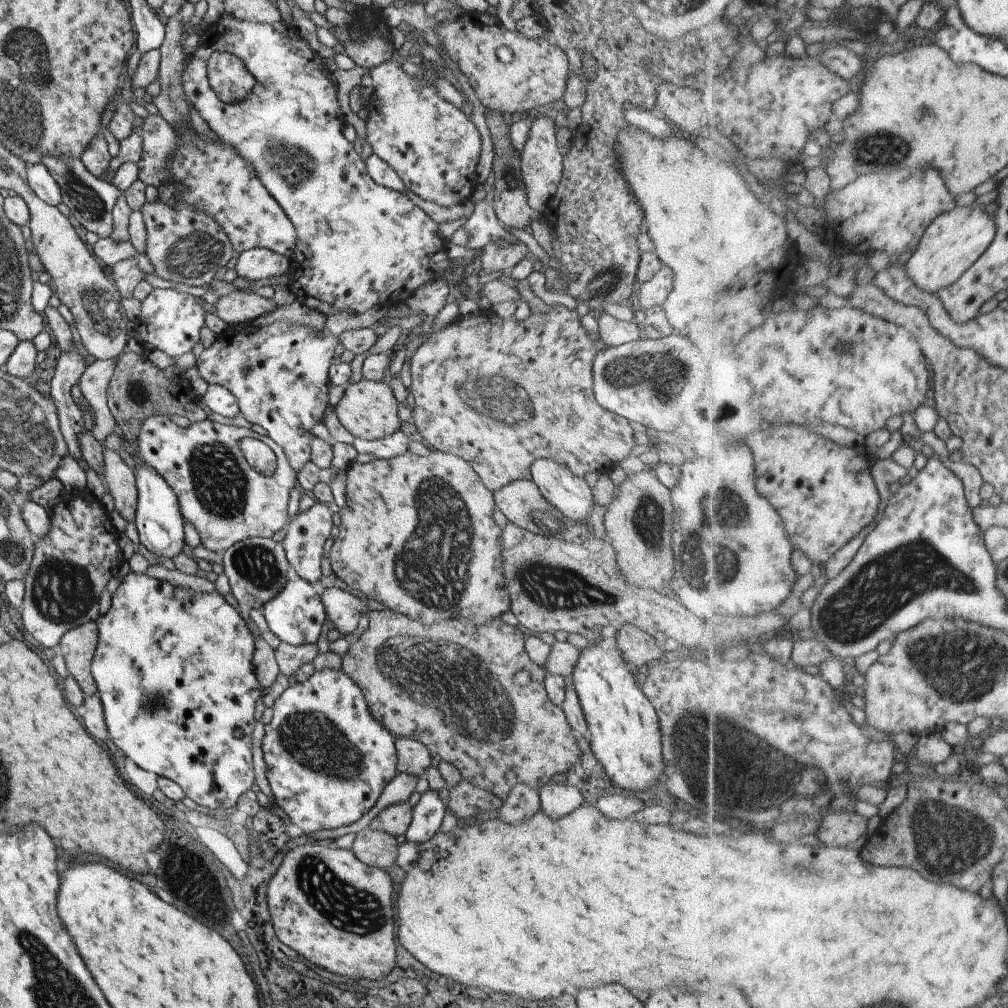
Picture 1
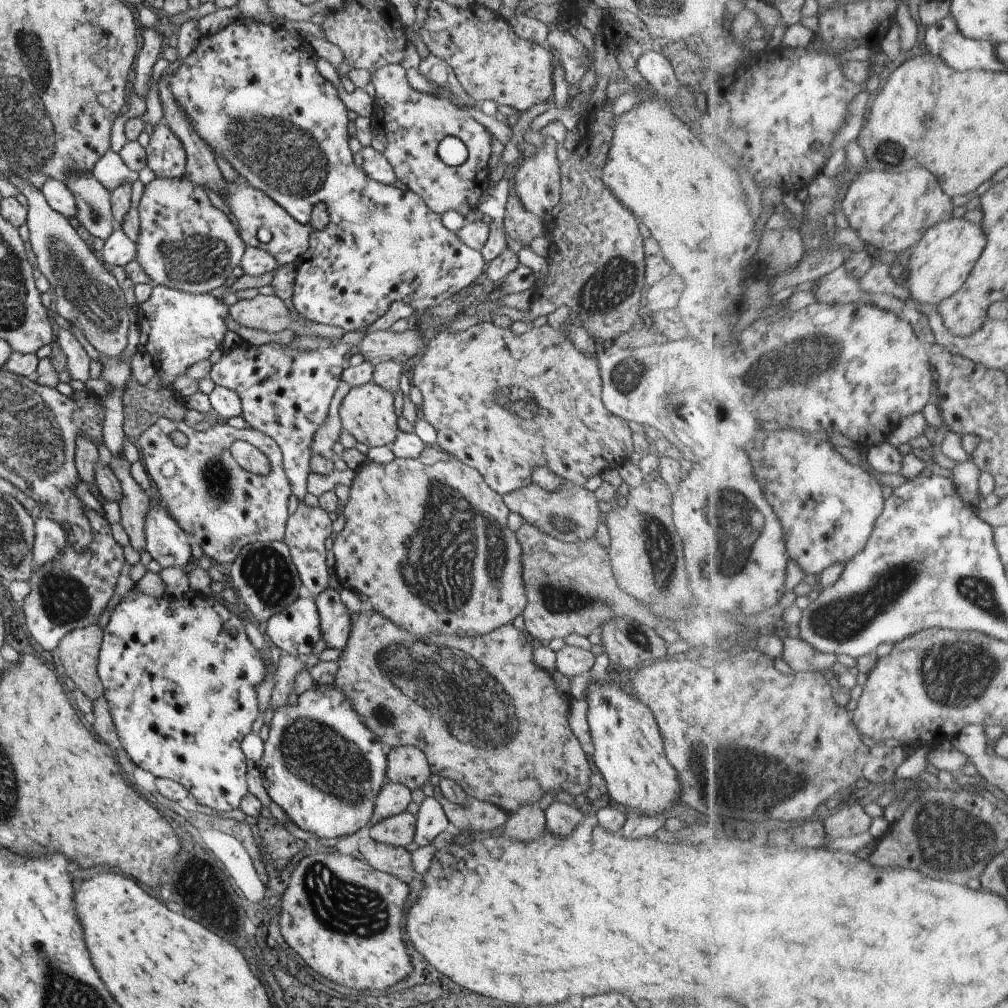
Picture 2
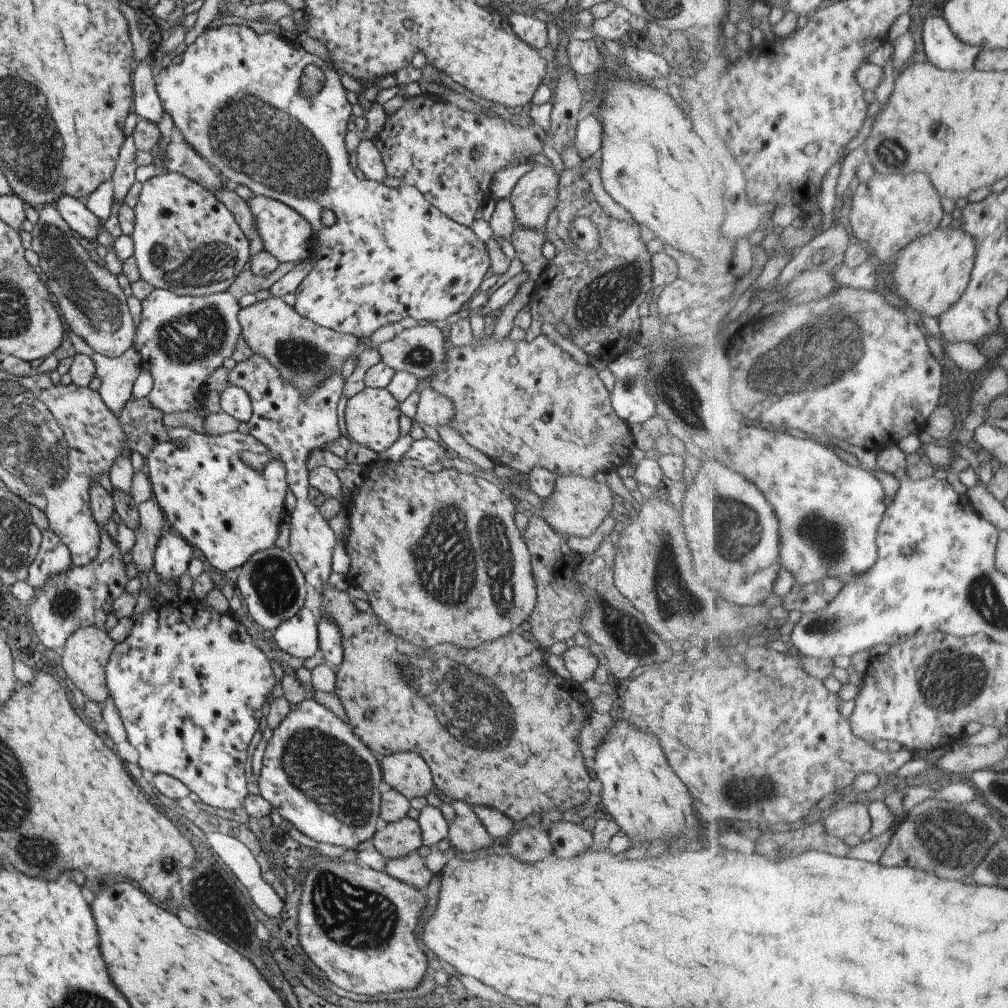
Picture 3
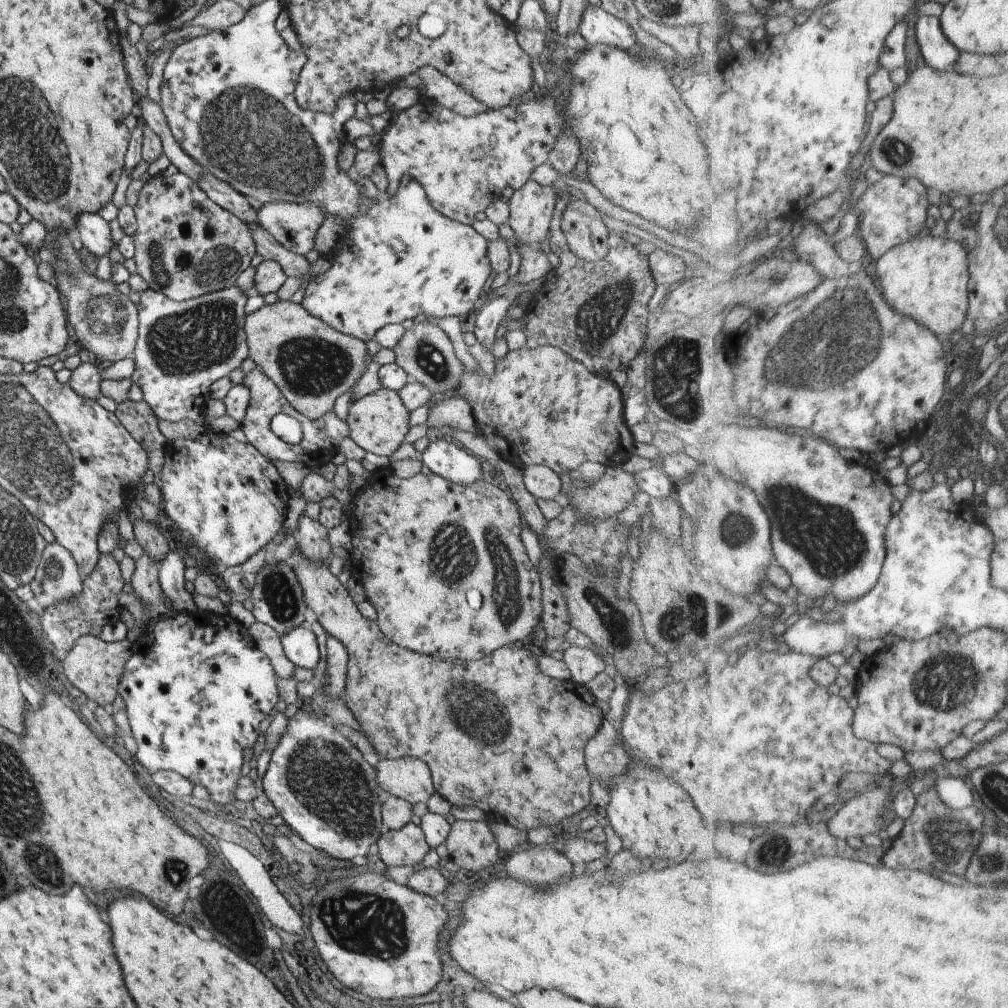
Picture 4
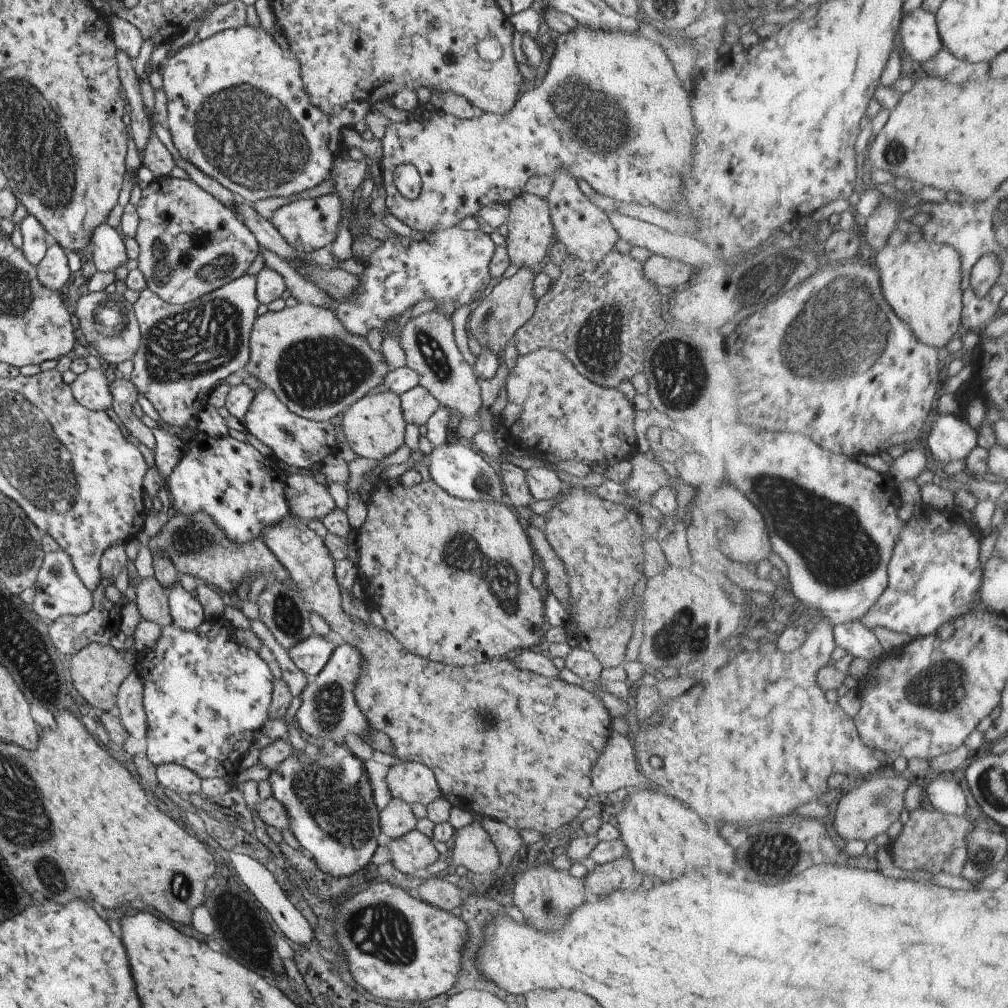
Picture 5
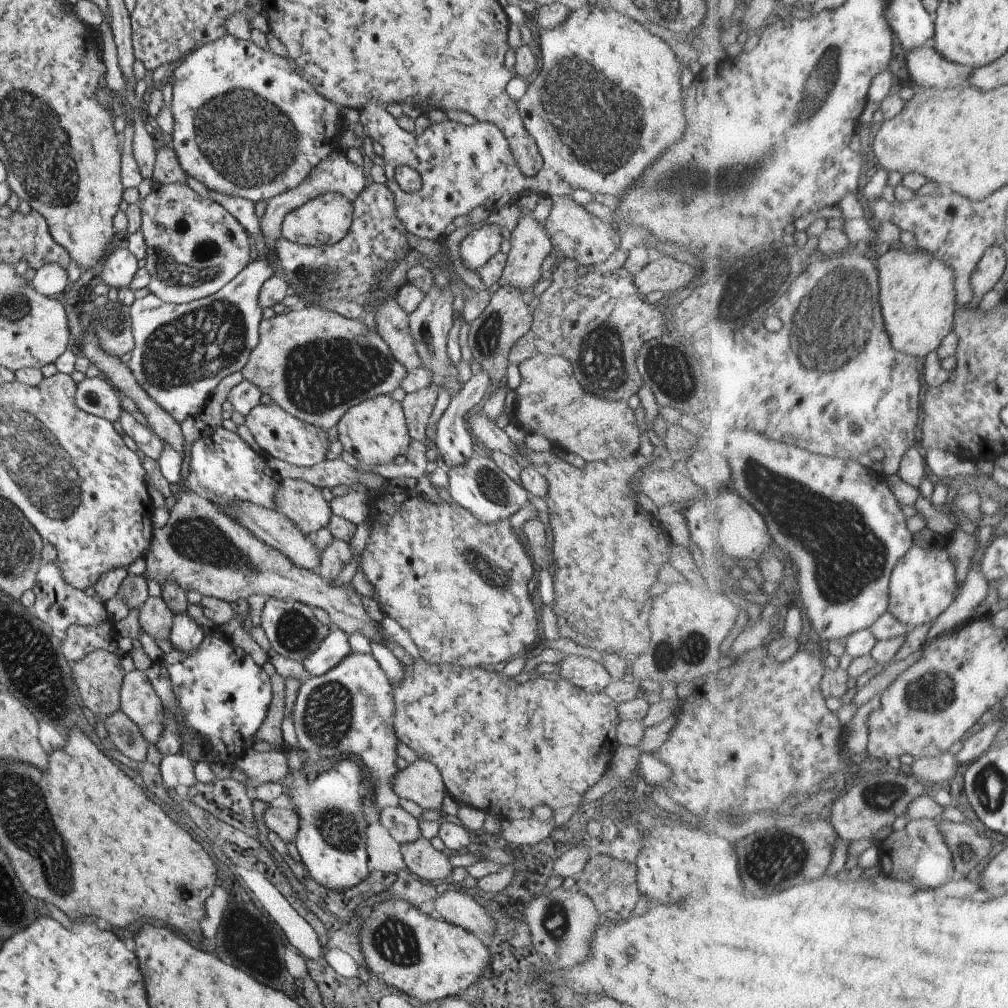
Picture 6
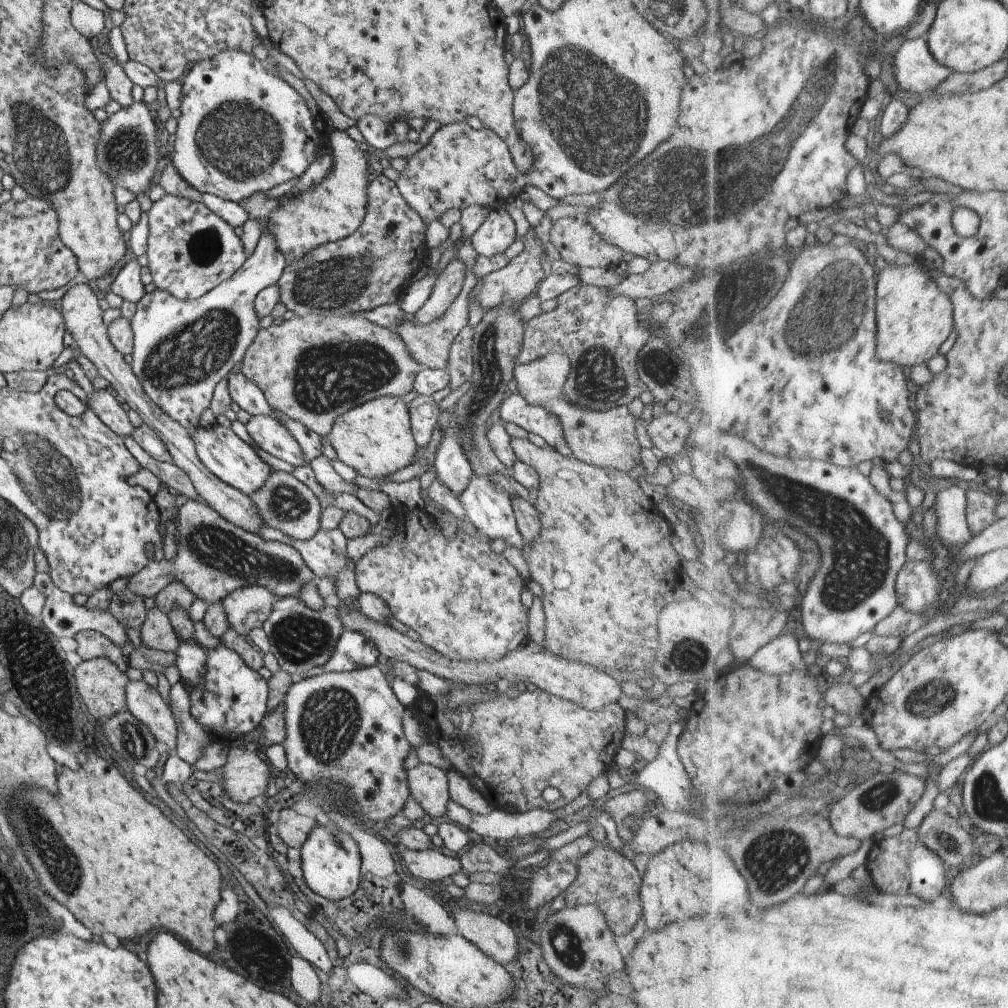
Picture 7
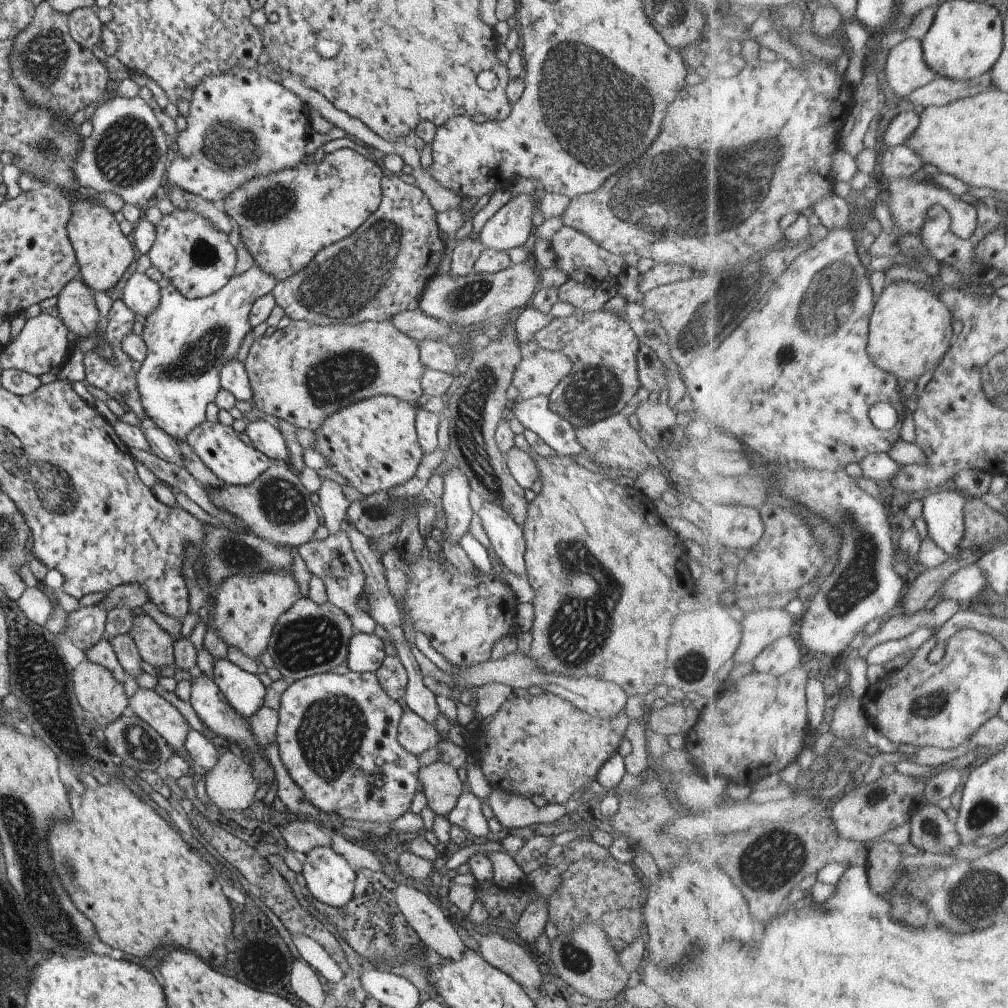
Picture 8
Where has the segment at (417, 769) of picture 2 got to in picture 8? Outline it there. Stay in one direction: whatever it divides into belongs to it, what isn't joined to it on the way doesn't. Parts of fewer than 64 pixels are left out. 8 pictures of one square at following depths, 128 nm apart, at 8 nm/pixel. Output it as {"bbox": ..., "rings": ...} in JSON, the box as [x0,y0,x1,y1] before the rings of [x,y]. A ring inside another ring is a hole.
{"bbox":[418,761,461,817],"rings":[[[435,761],[418,768],[426,804],[435,814],[446,817],[461,794],[461,780],[456,769],[442,761]]]}

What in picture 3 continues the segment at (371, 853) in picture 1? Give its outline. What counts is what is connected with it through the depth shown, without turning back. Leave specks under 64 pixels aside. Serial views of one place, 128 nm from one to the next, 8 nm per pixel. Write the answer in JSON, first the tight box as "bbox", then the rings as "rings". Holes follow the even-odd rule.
{"bbox":[384,851,433,892],"rings":[[[415,851],[398,859],[385,859],[384,871],[389,876],[423,892],[433,876],[425,867],[423,858],[419,857]]]}

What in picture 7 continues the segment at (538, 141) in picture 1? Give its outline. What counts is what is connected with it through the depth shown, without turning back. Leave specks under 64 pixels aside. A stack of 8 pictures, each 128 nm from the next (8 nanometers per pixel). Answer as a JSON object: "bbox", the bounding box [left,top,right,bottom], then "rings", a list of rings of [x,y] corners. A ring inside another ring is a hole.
{"bbox":[467,228,547,310],"rings":[[[528,228],[523,235],[522,242],[522,251],[515,258],[508,260],[504,268],[491,272],[491,274],[487,274],[483,278],[476,278],[477,282],[475,282],[472,292],[469,292],[467,296],[468,302],[471,302],[473,298],[479,304],[479,308],[489,310],[489,308],[495,308],[499,304],[512,305],[517,304],[517,302],[523,302],[536,290],[539,282],[547,272],[542,260],[545,252],[544,245],[535,236],[533,228]]]}

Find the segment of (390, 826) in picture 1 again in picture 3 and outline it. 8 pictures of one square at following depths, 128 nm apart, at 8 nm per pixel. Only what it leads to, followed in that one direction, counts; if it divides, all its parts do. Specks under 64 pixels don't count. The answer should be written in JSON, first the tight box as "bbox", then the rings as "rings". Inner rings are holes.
{"bbox":[371,816,422,859],"rings":[[[406,816],[397,822],[387,823],[382,830],[376,830],[371,842],[385,859],[407,856],[422,845],[417,821]]]}

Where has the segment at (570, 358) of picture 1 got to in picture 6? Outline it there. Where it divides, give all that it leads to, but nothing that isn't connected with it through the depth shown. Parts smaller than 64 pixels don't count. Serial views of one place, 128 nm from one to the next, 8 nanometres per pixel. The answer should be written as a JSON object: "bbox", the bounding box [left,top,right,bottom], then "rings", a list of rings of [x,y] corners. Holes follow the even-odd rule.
{"bbox":[513,354,641,463],"rings":[[[535,354],[518,365],[521,381],[515,388],[513,421],[526,434],[543,436],[552,448],[573,454],[580,463],[623,460],[637,453],[641,442],[634,410],[625,400],[605,400],[585,392],[571,369],[569,360],[560,355]]]}

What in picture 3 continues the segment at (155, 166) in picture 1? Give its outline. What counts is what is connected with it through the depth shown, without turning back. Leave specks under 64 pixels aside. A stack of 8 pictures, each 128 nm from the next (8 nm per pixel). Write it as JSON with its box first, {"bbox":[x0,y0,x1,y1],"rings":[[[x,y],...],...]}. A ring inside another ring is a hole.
{"bbox":[161,141,224,194],"rings":[[[184,141],[178,144],[169,142],[161,162],[167,171],[183,174],[211,194],[218,193],[224,184],[218,172],[213,170],[199,155],[196,155]]]}

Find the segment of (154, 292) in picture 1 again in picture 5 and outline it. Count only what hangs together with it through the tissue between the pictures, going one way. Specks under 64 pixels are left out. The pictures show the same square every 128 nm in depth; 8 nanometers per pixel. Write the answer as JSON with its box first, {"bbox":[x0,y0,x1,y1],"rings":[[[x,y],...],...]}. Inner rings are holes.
{"bbox":[130,273,257,428],"rings":[[[245,273],[209,294],[181,305],[168,304],[148,289],[139,293],[132,305],[140,340],[137,352],[130,359],[133,362],[130,382],[136,392],[151,404],[163,423],[171,428],[194,423],[198,413],[207,405],[205,399],[209,390],[232,373],[244,369],[249,358],[249,336],[257,305],[255,275]]]}

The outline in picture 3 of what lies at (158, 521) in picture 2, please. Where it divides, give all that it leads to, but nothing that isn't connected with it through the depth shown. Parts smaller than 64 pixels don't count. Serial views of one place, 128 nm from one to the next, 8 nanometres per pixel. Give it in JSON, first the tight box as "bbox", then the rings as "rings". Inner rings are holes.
{"bbox":[152,530,191,582],"rings":[[[165,530],[156,544],[152,567],[163,580],[178,582],[179,576],[187,570],[191,560],[191,547],[181,536],[168,534]]]}

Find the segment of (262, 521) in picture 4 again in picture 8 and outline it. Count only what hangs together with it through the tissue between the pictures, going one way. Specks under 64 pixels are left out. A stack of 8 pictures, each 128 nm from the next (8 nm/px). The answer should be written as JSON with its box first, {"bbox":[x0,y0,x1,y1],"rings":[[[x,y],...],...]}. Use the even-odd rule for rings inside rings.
{"bbox":[185,420,274,486],"rings":[[[205,420],[187,432],[185,441],[187,446],[199,457],[199,460],[225,485],[249,486],[261,472],[274,462],[253,447],[245,445],[237,434],[238,432],[231,425],[223,425],[219,421],[211,423]]]}

